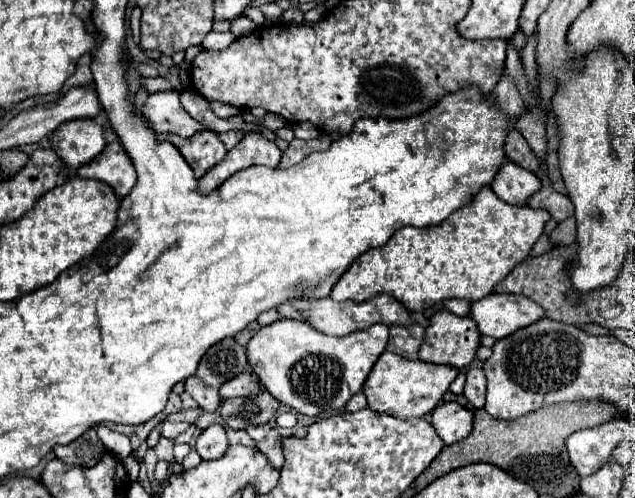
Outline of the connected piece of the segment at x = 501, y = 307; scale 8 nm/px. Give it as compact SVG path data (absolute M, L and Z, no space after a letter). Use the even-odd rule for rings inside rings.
M497 293L471 301L469 311L469 317L477 323L479 333L489 335L493 339L503 339L513 331L535 323L543 315L543 309L523 295Z

